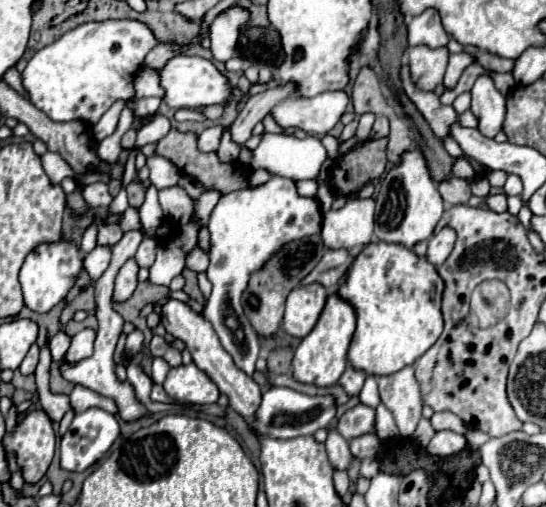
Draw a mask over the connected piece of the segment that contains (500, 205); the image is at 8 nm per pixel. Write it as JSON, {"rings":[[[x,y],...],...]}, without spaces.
{"rings":[[[489,194],[485,198],[485,202],[490,209],[497,213],[503,213],[508,210],[507,197],[503,194]]]}

